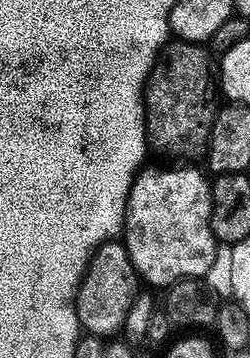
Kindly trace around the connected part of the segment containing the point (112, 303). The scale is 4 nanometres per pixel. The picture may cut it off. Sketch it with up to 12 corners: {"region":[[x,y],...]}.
{"region":[[128,245],[103,248],[81,289],[81,324],[120,335],[143,279]]}

